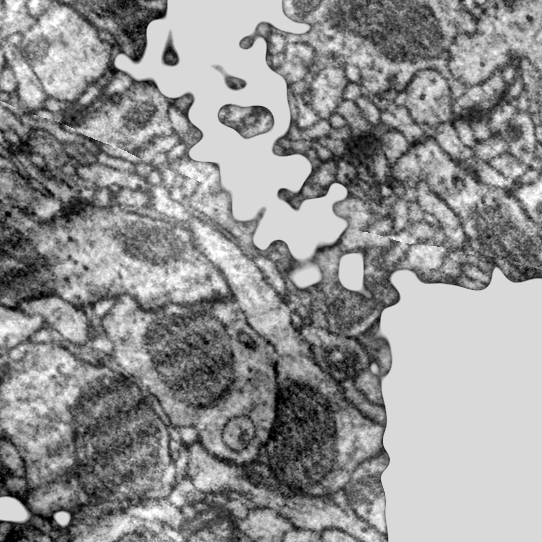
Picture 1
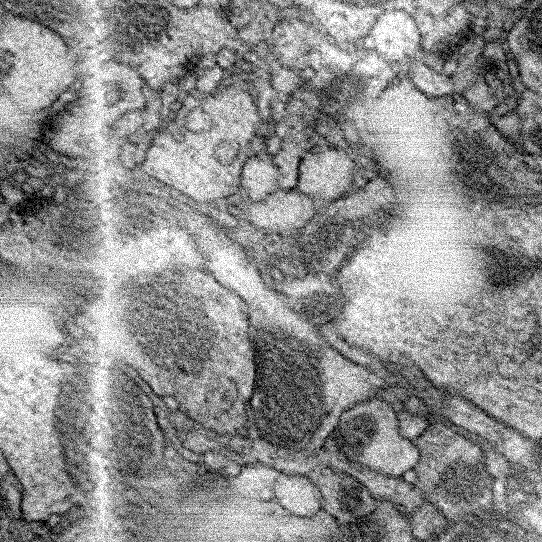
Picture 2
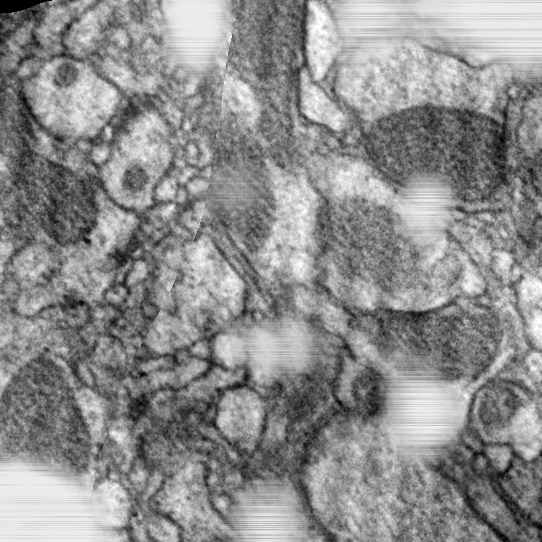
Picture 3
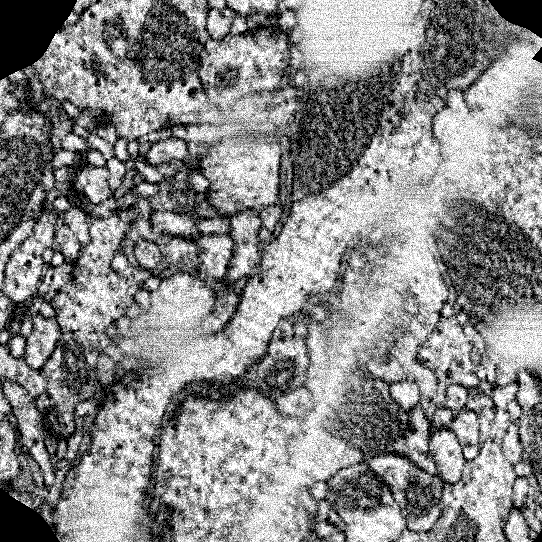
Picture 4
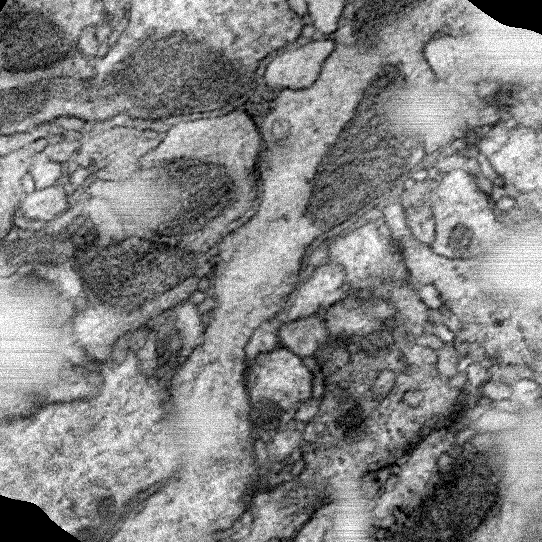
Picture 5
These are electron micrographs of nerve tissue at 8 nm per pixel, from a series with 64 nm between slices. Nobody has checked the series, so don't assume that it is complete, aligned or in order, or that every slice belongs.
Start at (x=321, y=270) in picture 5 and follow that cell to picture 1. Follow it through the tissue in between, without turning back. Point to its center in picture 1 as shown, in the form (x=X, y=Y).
(x=331, y=266)

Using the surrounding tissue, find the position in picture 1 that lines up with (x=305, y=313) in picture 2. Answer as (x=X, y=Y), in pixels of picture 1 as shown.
(x=332, y=367)

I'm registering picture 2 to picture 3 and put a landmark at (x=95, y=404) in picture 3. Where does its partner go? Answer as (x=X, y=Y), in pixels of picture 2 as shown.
(x=331, y=19)

